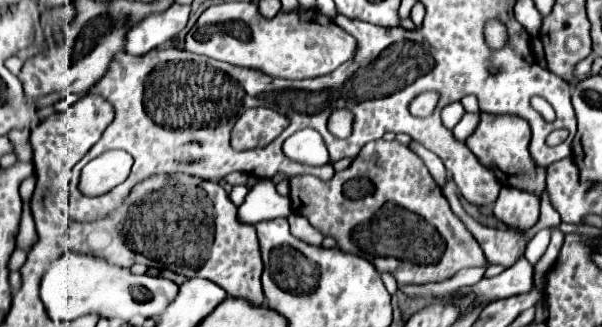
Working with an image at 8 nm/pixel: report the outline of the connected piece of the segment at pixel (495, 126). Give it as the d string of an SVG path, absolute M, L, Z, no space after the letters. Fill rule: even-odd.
M481 114L481 122L475 128L475 132L467 138L469 150L477 156L481 164L487 168L493 168L497 180L501 184L509 184L515 188L523 188L527 192L535 192L541 196L541 168L531 160L529 154L529 140L531 134L525 132L525 120L515 114L501 114L501 116L491 116L491 114Z

